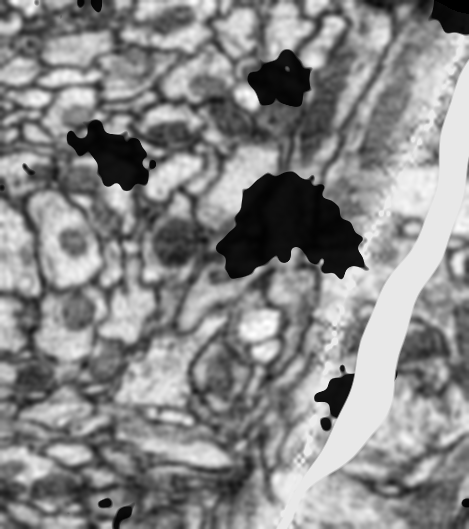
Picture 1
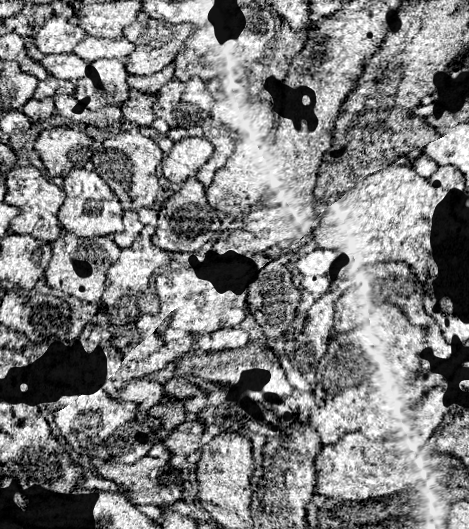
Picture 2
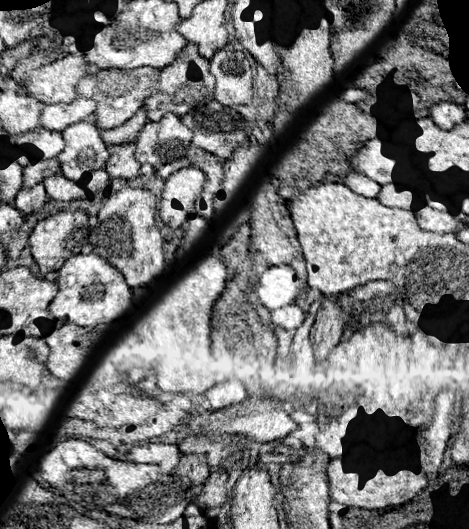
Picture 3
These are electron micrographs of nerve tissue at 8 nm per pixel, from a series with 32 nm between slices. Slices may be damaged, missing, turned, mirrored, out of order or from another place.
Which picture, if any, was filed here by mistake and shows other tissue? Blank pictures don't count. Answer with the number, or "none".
none

